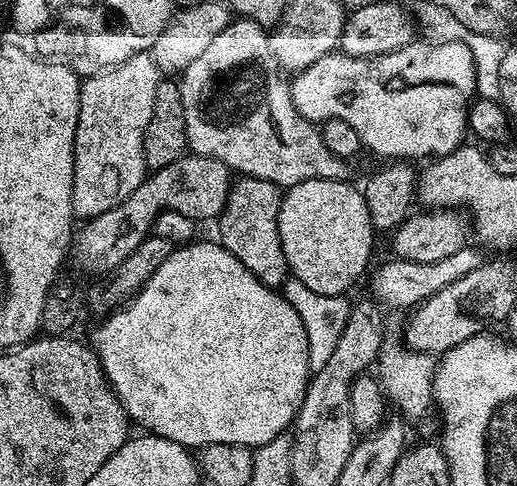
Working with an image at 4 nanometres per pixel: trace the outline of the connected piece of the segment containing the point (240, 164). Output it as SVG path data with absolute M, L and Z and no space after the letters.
M232 19L231 24L217 34L217 39L194 62L189 62L178 81L181 102L185 102L188 149L196 156L225 162L225 166L240 177L268 180L284 190L310 180L346 181L352 165L333 154L333 150L325 146L322 131L293 106L288 77L278 71L271 72L274 64L268 29L252 20Z

